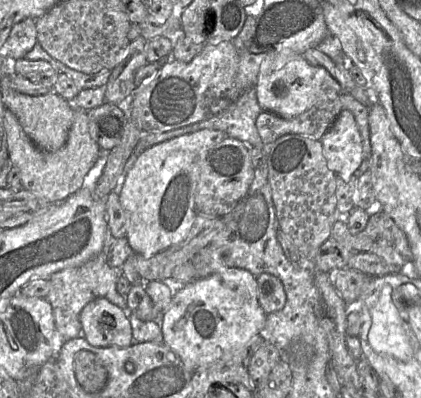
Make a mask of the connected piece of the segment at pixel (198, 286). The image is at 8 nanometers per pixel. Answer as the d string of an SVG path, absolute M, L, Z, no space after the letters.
M226 268L176 288L169 308L162 314L163 343L179 356L187 368L196 370L245 346L262 332L266 316L258 301L257 278L246 269Z

